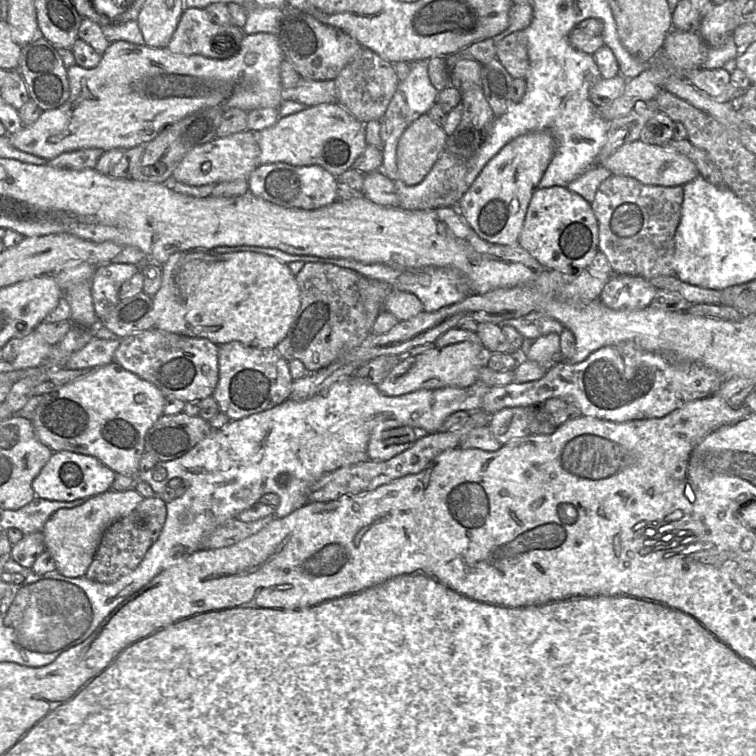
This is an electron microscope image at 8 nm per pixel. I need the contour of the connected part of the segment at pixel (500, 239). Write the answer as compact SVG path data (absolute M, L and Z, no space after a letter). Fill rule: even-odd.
M532 131L509 141L487 162L455 206L481 239L498 245L518 244L532 194L554 156L555 147L549 131Z

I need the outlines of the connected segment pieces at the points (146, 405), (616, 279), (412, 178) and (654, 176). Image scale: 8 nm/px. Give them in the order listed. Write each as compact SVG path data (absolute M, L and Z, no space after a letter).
M113 361L93 368L86 376L54 392L43 394L31 421L38 439L53 452L71 451L91 455L115 473L134 478L134 488L144 499L148 499L154 497L155 492L148 483L136 480L139 473L139 460L144 453L145 435L156 420L163 415L165 402L166 397L155 385Z
M612 275L599 300L613 310L636 310L649 306L658 289L640 276Z
M429 114L413 122L402 135L397 147L399 179L407 185L421 183L444 150L447 134Z
M640 140L620 146L599 164L613 174L629 176L646 185L684 186L700 175L695 163L687 156L664 145L647 144Z

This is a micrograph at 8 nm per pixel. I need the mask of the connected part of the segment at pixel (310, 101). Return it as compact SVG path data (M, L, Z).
M301 78L295 87L283 88L283 100L297 101L306 106L336 103L337 87L334 80L311 80Z

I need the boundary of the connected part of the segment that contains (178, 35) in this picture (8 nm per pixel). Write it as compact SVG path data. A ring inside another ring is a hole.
M187 8L184 10L177 28L167 45L167 49L176 54L202 55L213 59L228 59L239 51L245 33L236 25L214 23L205 9Z

